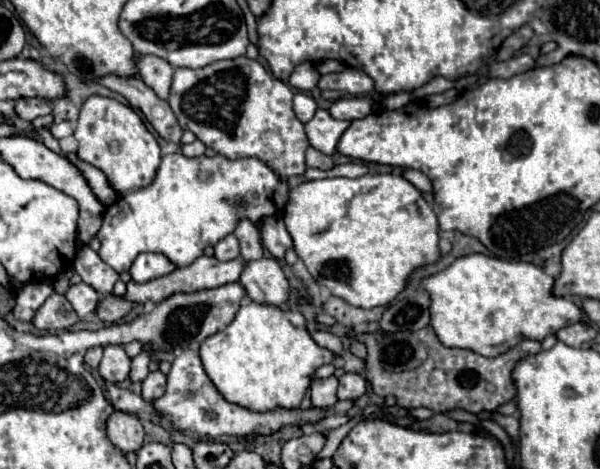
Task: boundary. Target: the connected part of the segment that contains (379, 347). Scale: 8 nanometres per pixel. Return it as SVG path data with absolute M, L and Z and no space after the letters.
M426 326L418 332L396 332L396 334L356 334L352 336L366 344L368 348L368 370L366 378L372 384L374 394L386 398L394 396L398 406L402 408L430 408L434 412L446 412L454 408L462 408L466 412L494 412L500 404L506 404L516 398L516 388L512 384L512 368L516 362L528 354L536 354L540 350L538 340L522 340L508 352L496 358L480 356L472 350L446 348L436 338L436 332Z

